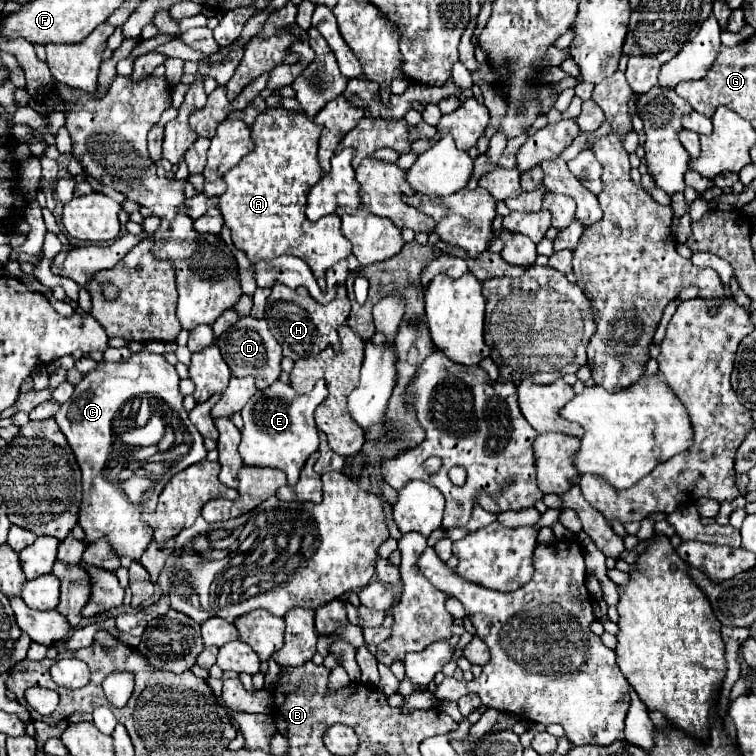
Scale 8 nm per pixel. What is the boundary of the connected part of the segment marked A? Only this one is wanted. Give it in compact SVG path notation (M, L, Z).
M267 108L261 112L251 126L251 136L255 142L255 150L247 154L235 168L225 174L227 192L219 198L219 210L223 214L225 224L233 234L233 244L247 254L251 262L273 260L283 254L297 256L309 264L317 282L325 284L325 272L339 260L345 260L351 254L349 240L341 234L341 220L337 214L325 216L317 222L309 222L305 218L305 200L313 184L321 180L321 166L317 162L317 146L321 136L321 126L317 126L311 118L301 112L291 112L285 108Z

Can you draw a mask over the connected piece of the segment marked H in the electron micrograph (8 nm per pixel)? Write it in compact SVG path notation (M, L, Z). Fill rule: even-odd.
M277 284L271 290L273 292L265 308L265 320L269 322L269 330L275 336L275 340L283 346L283 356L289 356L291 360L311 358L327 346L335 346L339 342L337 328L347 320L345 300L335 298L329 304L319 304L313 298L309 298L309 292L303 288L289 288Z

